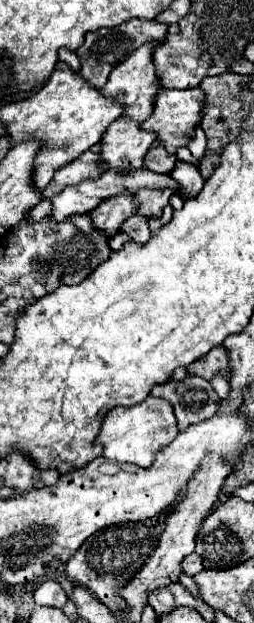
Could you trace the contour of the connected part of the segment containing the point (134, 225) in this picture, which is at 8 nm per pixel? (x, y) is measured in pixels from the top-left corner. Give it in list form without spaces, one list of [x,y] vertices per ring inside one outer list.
[[[133,214],[123,226],[121,226],[121,232],[125,232],[133,242],[137,244],[147,244],[149,238],[151,238],[151,232],[149,232],[149,224],[145,224],[145,220],[141,220],[141,216]]]

